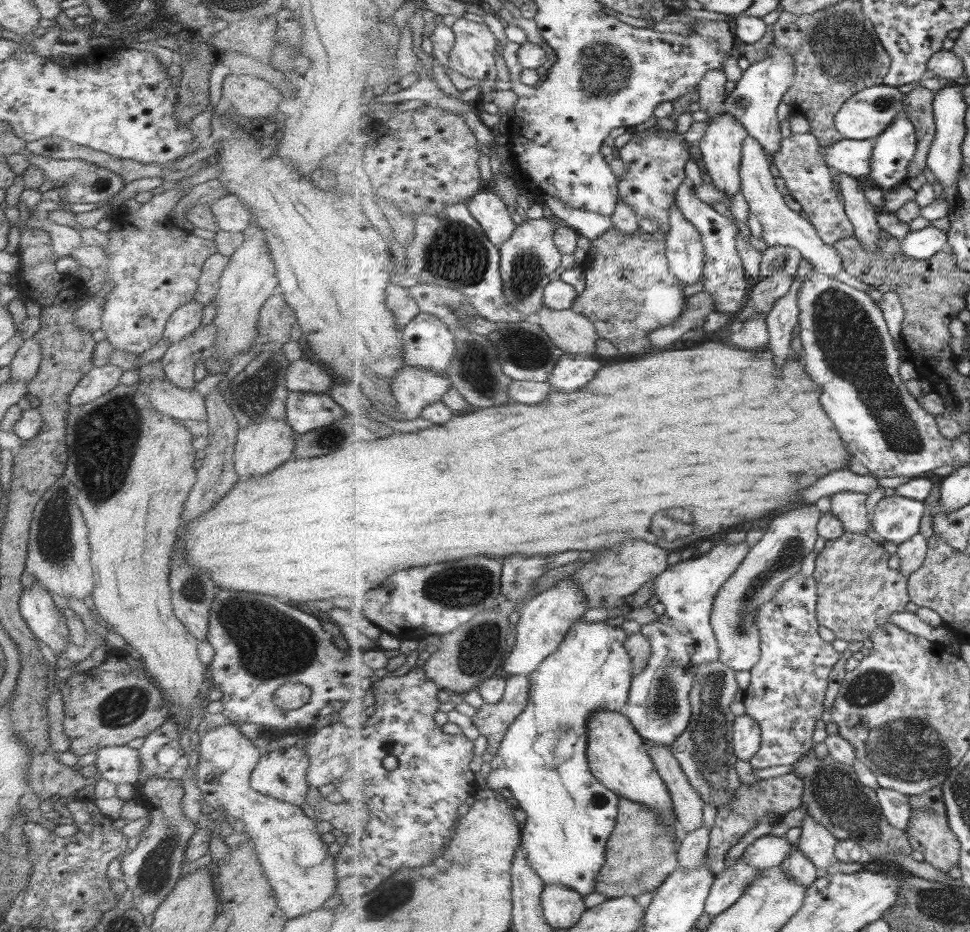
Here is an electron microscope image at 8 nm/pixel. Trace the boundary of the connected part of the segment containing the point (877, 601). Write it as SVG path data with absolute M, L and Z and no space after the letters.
M845 532L841 538L826 541L823 552L816 557L813 577L818 584L818 621L829 628L836 638L851 641L874 639L879 628L888 627L887 618L905 610L911 602L908 577L897 569L889 568L889 554L883 545L865 534Z

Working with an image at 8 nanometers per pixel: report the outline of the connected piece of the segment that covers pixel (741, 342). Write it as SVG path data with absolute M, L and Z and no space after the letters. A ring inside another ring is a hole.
M757 313L748 317L743 323L741 331L729 335L727 343L745 349L747 352L767 350L770 344L767 316Z

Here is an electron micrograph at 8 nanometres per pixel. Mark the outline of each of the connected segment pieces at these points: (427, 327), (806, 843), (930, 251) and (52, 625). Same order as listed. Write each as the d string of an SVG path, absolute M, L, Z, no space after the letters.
M421 311L404 329L407 365L433 369L448 376L448 366L455 358L455 337L440 318Z
M809 813L805 816L805 822L803 822L801 829L802 835L799 839L801 850L815 863L817 868L821 870L829 870L831 868L834 871L837 862L839 862L836 857L836 846L839 840L823 824L819 824Z
M929 225L925 229L911 232L907 239L902 240L903 252L917 260L929 260L940 251L946 250L948 232Z
M38 580L31 587L23 588L18 609L34 636L46 644L56 658L63 656L69 642L66 618Z

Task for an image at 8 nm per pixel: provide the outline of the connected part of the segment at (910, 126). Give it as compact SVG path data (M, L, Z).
M909 115L894 119L886 131L877 138L872 158L872 173L869 177L881 190L892 189L893 186L906 182L909 163L918 150L918 131Z

